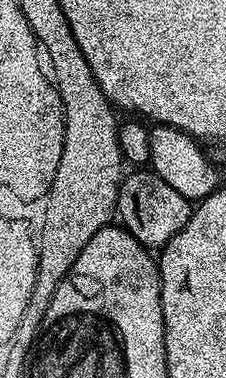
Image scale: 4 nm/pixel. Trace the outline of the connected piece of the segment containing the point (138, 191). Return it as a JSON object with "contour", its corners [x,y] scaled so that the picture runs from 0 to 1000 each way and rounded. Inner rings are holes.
{"contour":[[[584,447],[575,452],[584,455],[571,463],[562,455],[535,471],[531,508],[513,524],[527,587],[549,608],[571,611],[628,651],[659,659],[717,659],[814,603],[858,556],[854,540],[823,521],[805,521],[805,511],[774,505],[757,489],[735,489],[735,479],[717,479],[717,468],[699,468],[664,447]]]}

